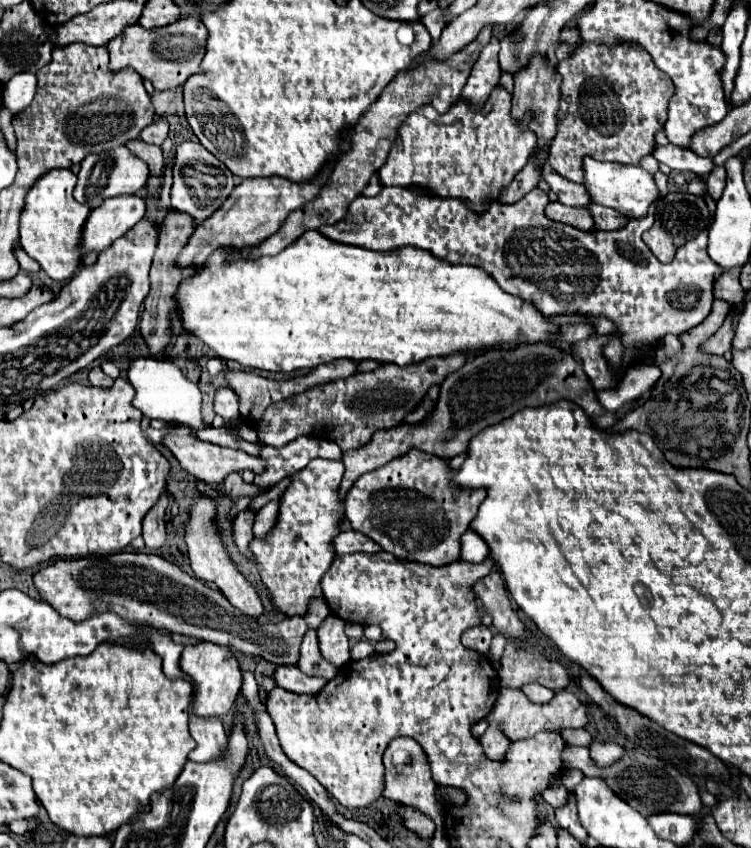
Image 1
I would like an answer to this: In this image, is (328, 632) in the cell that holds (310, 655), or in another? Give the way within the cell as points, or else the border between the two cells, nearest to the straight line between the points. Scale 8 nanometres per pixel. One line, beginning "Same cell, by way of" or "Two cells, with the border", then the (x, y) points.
Two cells, with the border (317, 631), (321, 655), (323, 655), (323, 657), (328, 662), (333, 663), (333, 665), (336, 665), (339, 668)

